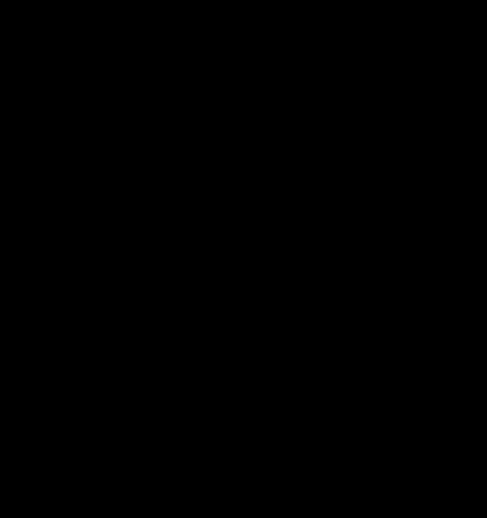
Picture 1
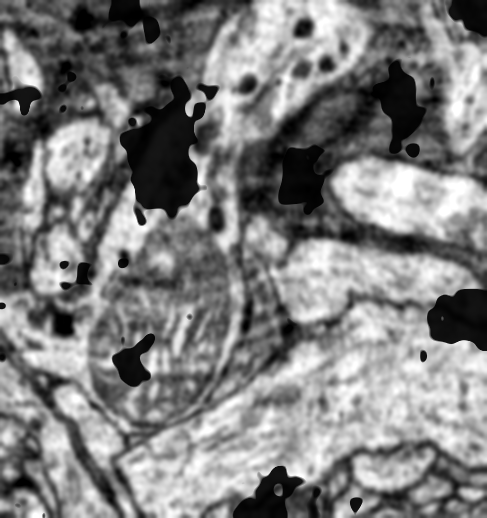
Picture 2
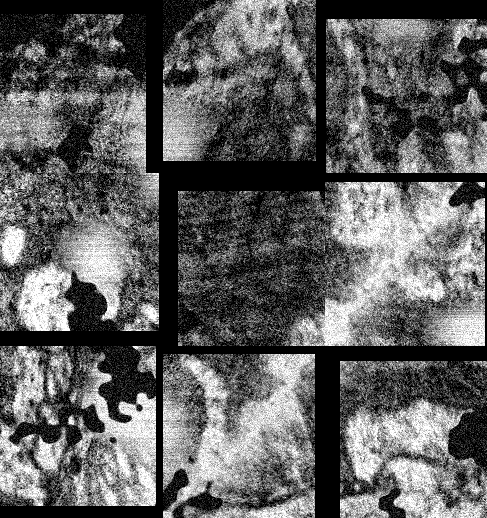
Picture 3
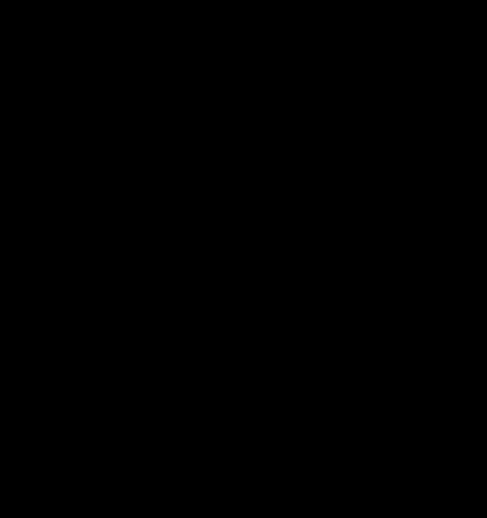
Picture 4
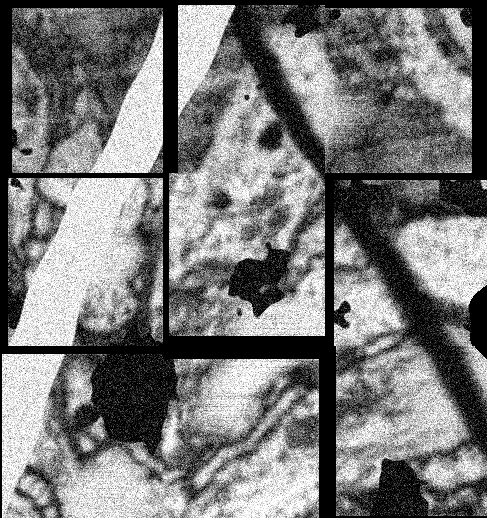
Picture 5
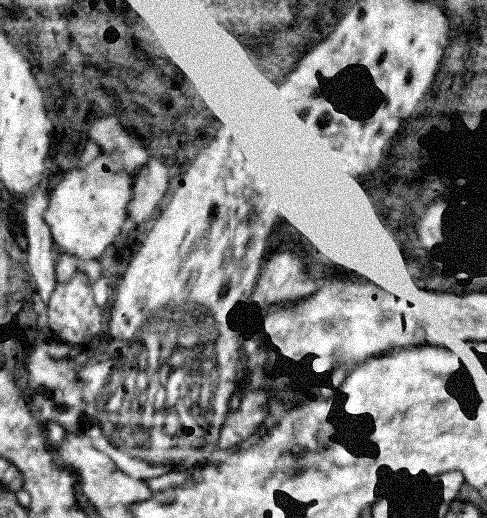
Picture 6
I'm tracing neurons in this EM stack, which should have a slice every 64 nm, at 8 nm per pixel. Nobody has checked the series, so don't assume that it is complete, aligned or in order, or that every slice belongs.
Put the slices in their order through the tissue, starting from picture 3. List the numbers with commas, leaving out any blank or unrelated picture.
3, 2, 6, 5

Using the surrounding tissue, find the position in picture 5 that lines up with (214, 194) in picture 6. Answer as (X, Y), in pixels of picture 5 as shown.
(219, 186)

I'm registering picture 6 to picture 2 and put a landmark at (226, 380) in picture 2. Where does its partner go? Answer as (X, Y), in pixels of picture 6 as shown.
(233, 428)

